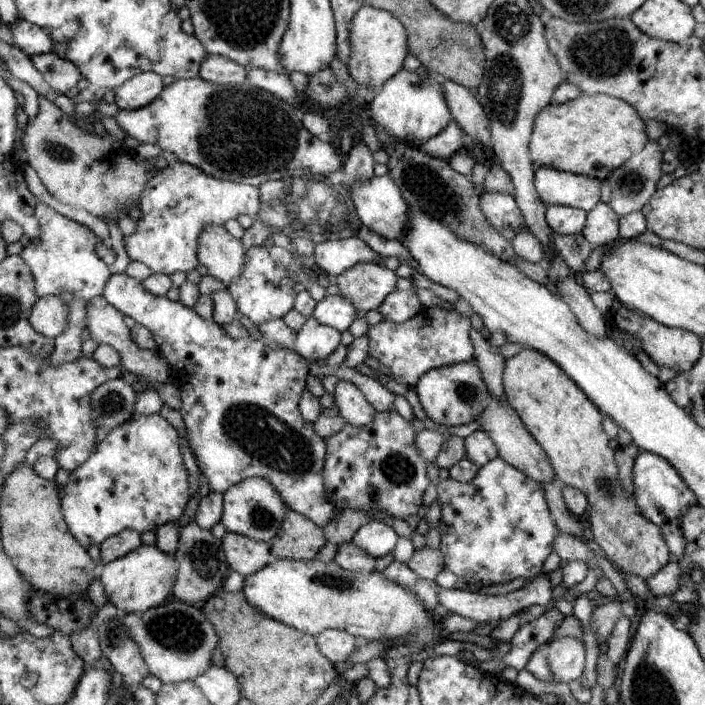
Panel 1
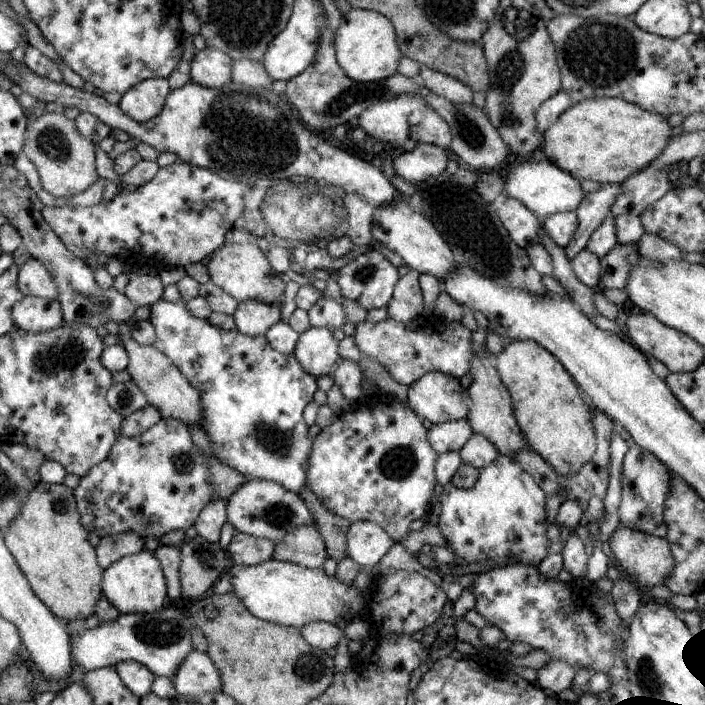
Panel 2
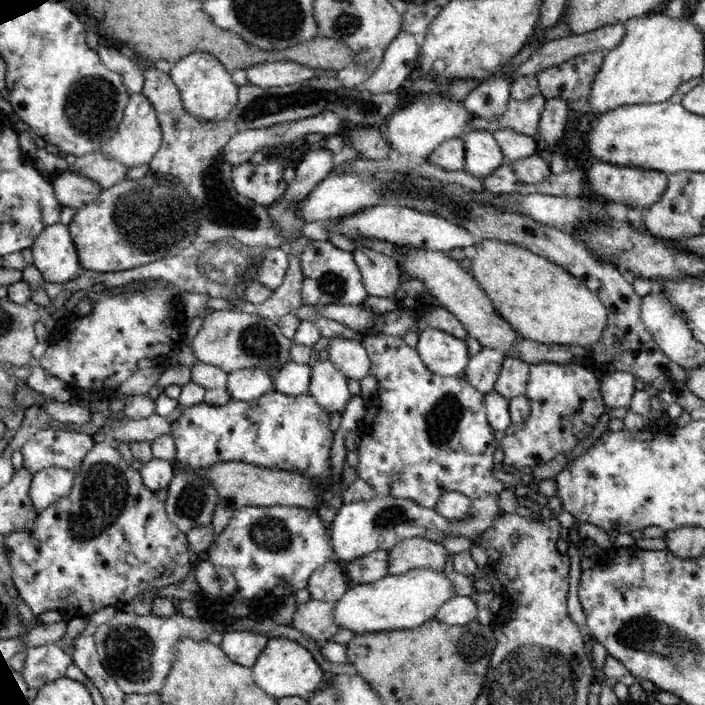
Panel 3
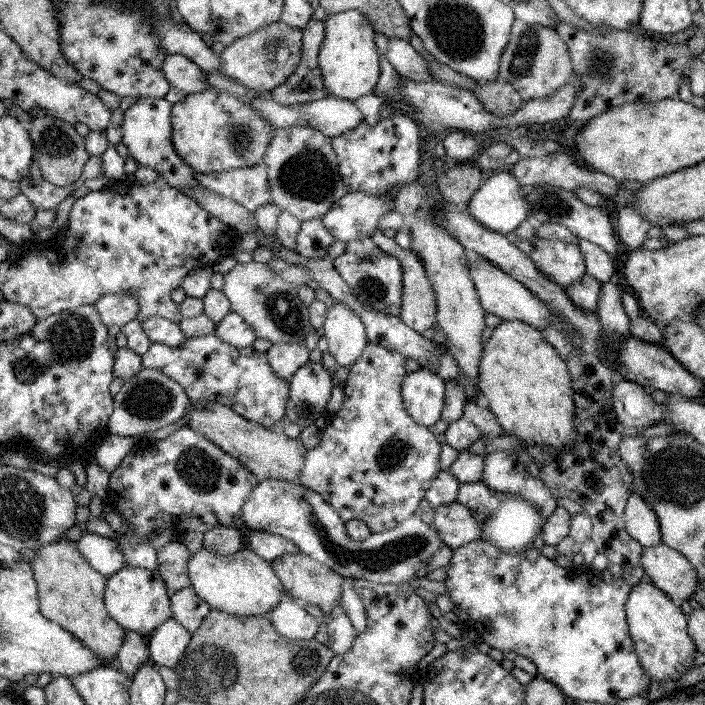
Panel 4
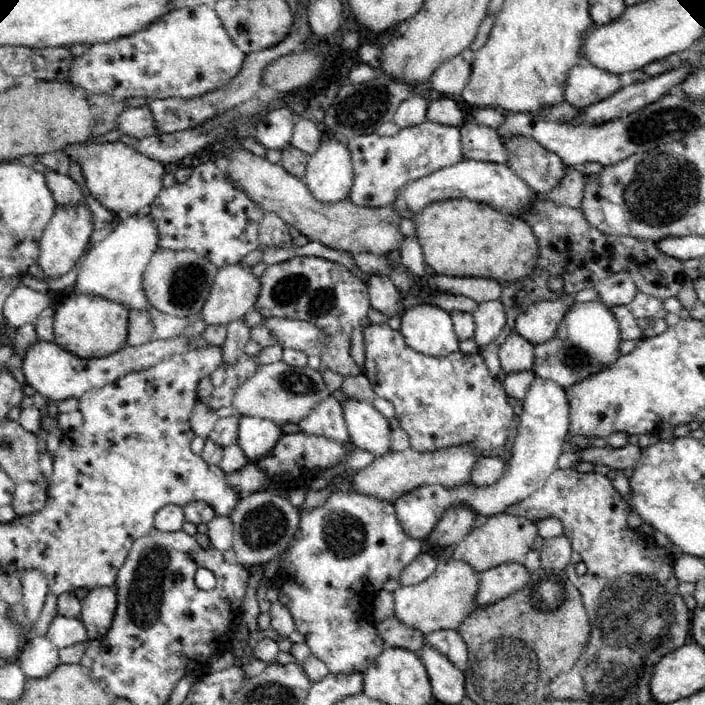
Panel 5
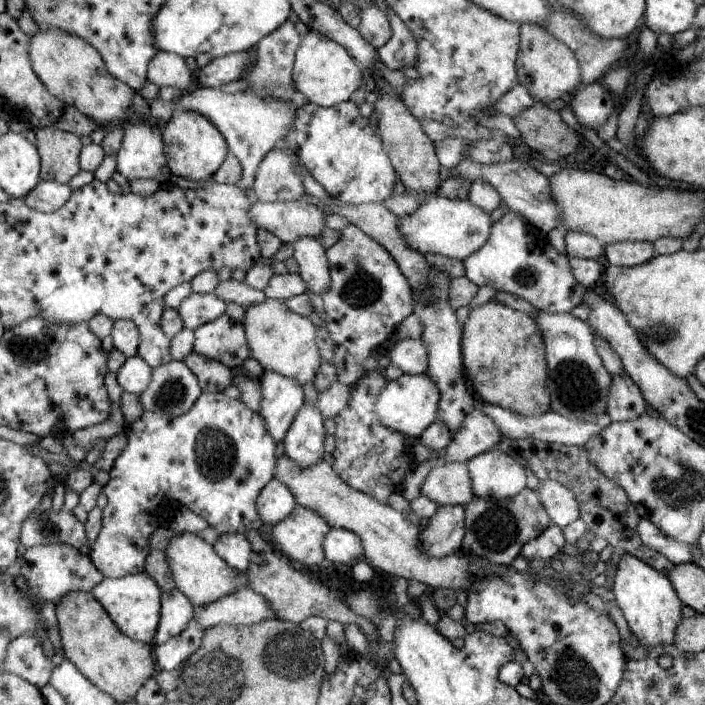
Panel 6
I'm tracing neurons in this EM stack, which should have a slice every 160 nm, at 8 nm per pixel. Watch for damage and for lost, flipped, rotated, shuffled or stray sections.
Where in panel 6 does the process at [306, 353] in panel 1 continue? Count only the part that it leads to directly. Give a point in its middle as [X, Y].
[305, 442]

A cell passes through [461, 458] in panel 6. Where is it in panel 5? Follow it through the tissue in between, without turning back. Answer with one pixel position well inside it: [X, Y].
[489, 317]

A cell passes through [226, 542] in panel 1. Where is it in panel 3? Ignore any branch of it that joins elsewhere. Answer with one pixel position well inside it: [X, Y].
[370, 568]

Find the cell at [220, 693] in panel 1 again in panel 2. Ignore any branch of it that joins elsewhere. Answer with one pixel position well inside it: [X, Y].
[199, 676]

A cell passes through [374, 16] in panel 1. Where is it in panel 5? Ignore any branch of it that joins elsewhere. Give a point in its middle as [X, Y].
[121, 178]

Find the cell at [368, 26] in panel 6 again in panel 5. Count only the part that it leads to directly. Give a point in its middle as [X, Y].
[137, 123]

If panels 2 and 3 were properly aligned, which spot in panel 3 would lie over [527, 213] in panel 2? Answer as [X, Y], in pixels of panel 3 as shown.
[433, 144]

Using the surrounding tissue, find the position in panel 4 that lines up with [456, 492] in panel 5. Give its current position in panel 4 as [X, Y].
[314, 522]

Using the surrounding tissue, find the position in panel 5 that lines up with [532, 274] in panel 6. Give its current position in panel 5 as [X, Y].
[410, 165]

